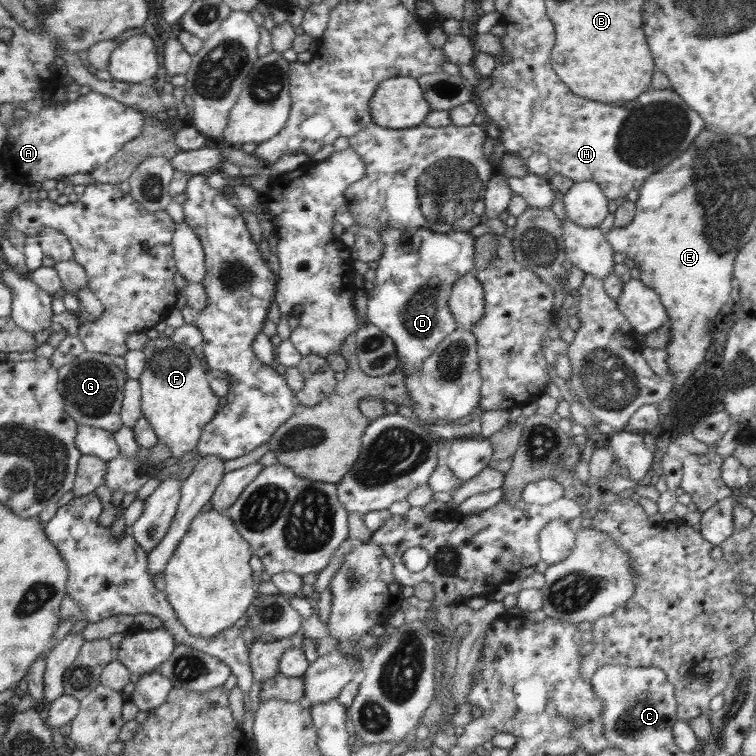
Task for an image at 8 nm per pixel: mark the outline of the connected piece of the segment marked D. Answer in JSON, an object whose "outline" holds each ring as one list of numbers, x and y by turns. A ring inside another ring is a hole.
{"outline":[[384,227,380,229,379,234,384,249,382,249,382,256,377,260,376,277,367,287,366,322,377,326,392,338,399,354,398,360,400,360,396,367,402,368,404,376,408,377,420,369,422,361,434,353,443,338,446,338,453,330,460,328,448,308,448,299,454,282,474,269,476,238,470,234,469,230,434,233,422,227]]}

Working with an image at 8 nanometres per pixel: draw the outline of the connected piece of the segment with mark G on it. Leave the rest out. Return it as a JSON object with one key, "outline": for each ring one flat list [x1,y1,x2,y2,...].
{"outline":[[84,351,77,356,70,364,65,364,58,369,59,392,65,401,67,414,78,424,95,428,102,428,107,432,117,432,122,426,121,407,123,404,124,383,129,379,126,371,121,370,111,355,99,352]]}

